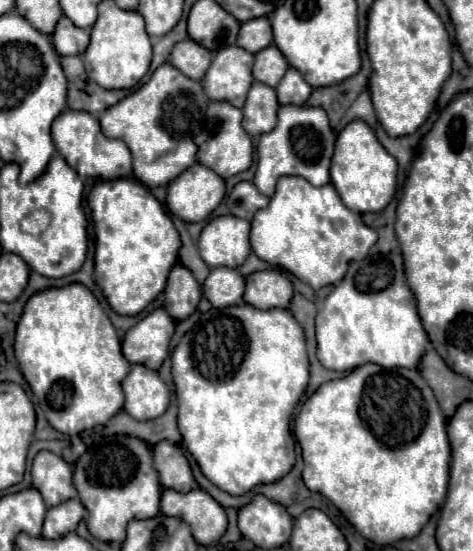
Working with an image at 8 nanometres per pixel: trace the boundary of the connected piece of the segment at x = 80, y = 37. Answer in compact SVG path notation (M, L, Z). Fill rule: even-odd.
M61 16L53 32L53 42L55 42L55 50L61 56L83 54L85 48L89 46L89 30L77 28L67 16Z

